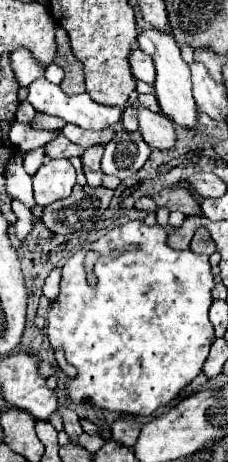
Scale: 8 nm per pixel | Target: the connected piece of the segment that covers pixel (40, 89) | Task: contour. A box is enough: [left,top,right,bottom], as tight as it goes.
[27,78,121,131]

